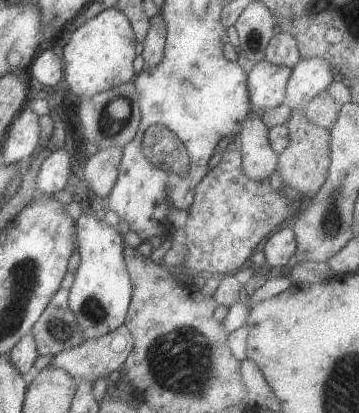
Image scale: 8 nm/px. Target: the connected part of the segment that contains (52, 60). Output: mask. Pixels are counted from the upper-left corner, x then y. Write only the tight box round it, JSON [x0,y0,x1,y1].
[27,49,63,89]

